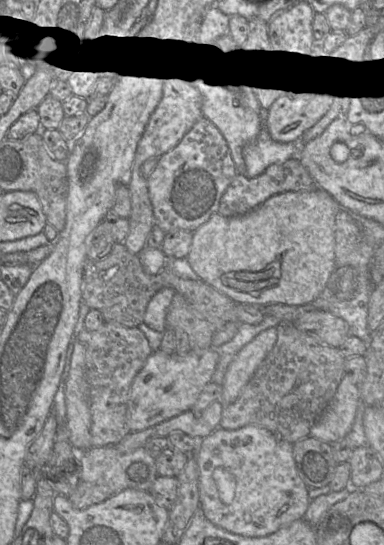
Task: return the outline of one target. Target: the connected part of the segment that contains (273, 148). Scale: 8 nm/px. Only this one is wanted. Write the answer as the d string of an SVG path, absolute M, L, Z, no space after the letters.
M263 127L257 138L243 149L245 168L241 174L256 177L272 164L281 164L297 158L302 142L282 143L274 141Z

